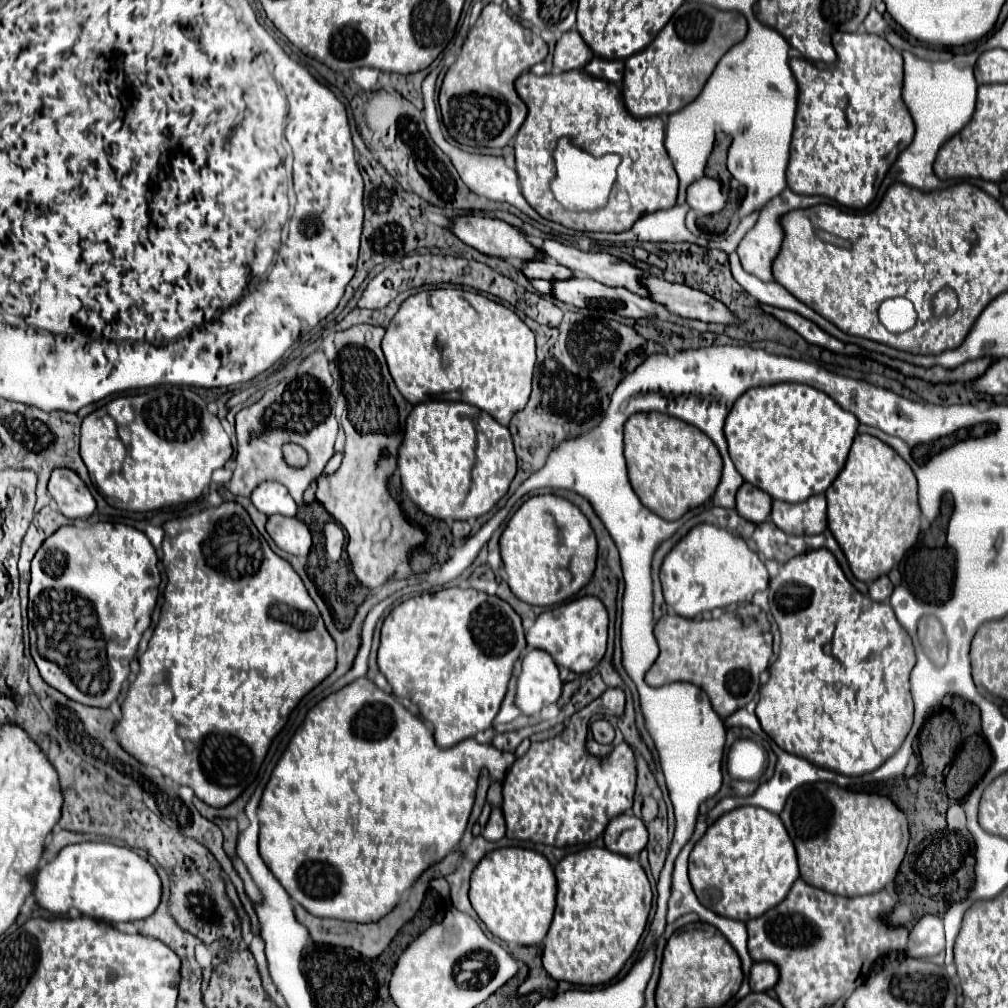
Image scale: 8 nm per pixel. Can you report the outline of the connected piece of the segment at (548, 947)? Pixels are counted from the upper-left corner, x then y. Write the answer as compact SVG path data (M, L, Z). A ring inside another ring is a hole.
M588 847L566 855L556 867L558 895L556 913L550 931L544 939L542 963L544 969L556 981L568 981L574 985L600 985L618 975L628 957L634 953L652 905L652 889L648 877L634 857L624 857L608 851L606 847Z

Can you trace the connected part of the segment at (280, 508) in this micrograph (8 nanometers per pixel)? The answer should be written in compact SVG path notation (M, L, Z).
M264 481L258 485L252 495L250 495L254 507L266 515L286 515L294 517L296 515L296 503L290 497L288 489L276 481Z

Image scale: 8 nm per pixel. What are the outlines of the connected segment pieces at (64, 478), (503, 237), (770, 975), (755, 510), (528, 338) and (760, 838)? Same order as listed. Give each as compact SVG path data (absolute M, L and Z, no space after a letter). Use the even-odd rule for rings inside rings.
M54 469L48 481L48 493L58 503L58 509L70 519L86 519L96 509L96 501L88 487L72 469Z
M478 215L458 217L454 219L452 233L466 245L490 257L500 257L500 259L514 257L522 261L544 259L542 249L534 247L528 241L526 233L500 219L488 219Z
M764 961L764 963L754 963L750 969L750 989L752 991L768 991L776 985L778 981L778 969Z
M744 483L736 493L736 511L746 521L766 521L770 517L772 497L762 489Z
M432 289L410 295L386 327L382 351L398 391L410 403L426 401L428 395L434 397L444 393L458 393L460 401L484 409L502 425L508 425L514 413L522 411L528 403L532 371L536 365L534 333L512 309L480 293L462 289Z
M738 807L708 827L688 859L688 875L698 901L718 915L748 921L778 905L798 879L796 849L776 813Z

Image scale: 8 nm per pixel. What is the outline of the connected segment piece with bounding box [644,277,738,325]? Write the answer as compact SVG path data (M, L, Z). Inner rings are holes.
M646 277L646 287L650 289L650 299L666 305L668 311L682 315L686 319L698 319L704 323L736 325L736 315L718 299L678 283L668 283L658 277Z

